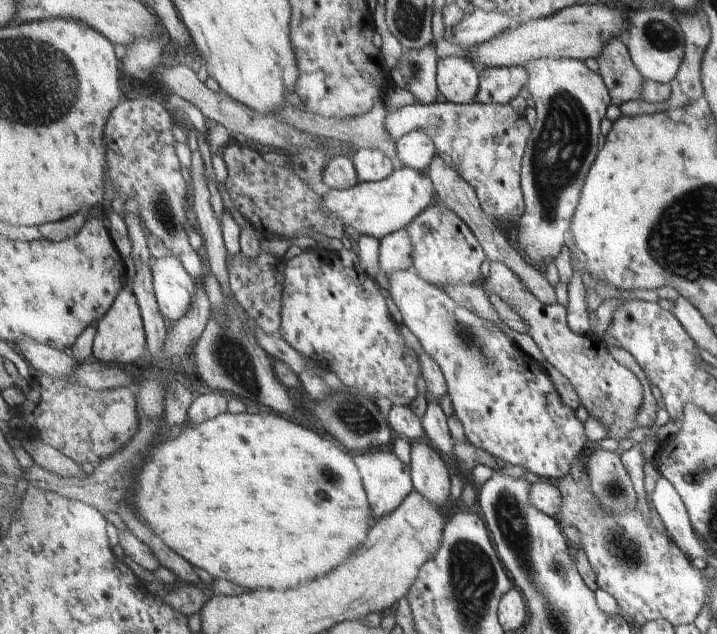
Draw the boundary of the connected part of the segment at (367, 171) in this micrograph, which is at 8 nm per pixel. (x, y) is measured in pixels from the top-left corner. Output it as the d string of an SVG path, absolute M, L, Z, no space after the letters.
M359 148L352 155L360 182L377 182L389 178L397 169L396 162L382 150Z

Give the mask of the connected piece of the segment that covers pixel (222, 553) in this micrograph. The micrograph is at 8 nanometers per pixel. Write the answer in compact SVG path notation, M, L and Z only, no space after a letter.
M267 410L258 414L233 414L227 411L203 424L197 426L192 424L181 430L180 435L167 440L166 443L161 443L161 446L151 454L151 460L147 460L147 464L141 468L135 483L133 493L135 500L132 504L141 522L145 522L171 550L186 558L191 565L205 570L212 577L230 580L251 591L289 590L317 580L315 576L323 572L331 572L343 560L347 560L353 554L353 550L362 547L361 544L367 540L367 534L377 520L371 510L370 498L367 496L362 473L357 462L354 461L354 456L337 448L333 440L293 421L293 418L287 420L279 413Z

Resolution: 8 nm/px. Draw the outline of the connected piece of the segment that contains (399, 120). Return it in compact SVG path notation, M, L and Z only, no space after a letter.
M417 103L390 110L387 130L396 143L409 132L423 130L434 140L437 152L450 156L456 171L477 192L481 206L499 224L519 222L526 211L522 189L522 162L531 138L531 127L513 106L499 103Z

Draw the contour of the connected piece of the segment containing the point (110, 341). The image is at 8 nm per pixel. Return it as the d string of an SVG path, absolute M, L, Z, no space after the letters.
M125 283L113 306L96 324L97 334L93 346L93 359L112 365L137 365L147 350L147 335L138 297Z

